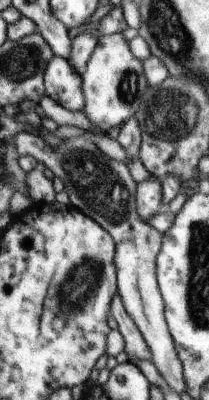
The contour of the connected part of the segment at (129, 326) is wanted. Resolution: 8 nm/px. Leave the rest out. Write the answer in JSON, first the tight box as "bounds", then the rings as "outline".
{"bounds":[112,294,153,362],"outline":[[[121,294],[113,304],[112,315],[119,322],[119,330],[124,335],[127,342],[126,353],[131,362],[153,360],[152,349],[148,346],[145,336],[142,334],[138,323],[129,315],[123,303]]]}

